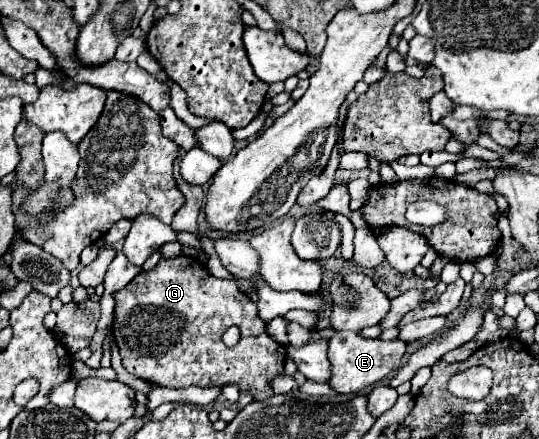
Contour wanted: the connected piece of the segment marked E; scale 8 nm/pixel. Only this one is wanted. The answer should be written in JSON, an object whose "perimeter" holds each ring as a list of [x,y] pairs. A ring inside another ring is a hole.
{"perimeter":[[[336,332],[328,342],[328,360],[332,362],[332,380],[330,386],[340,394],[358,394],[390,372],[402,366],[406,354],[406,342],[402,340],[380,340],[380,338],[362,338],[358,332]]]}

